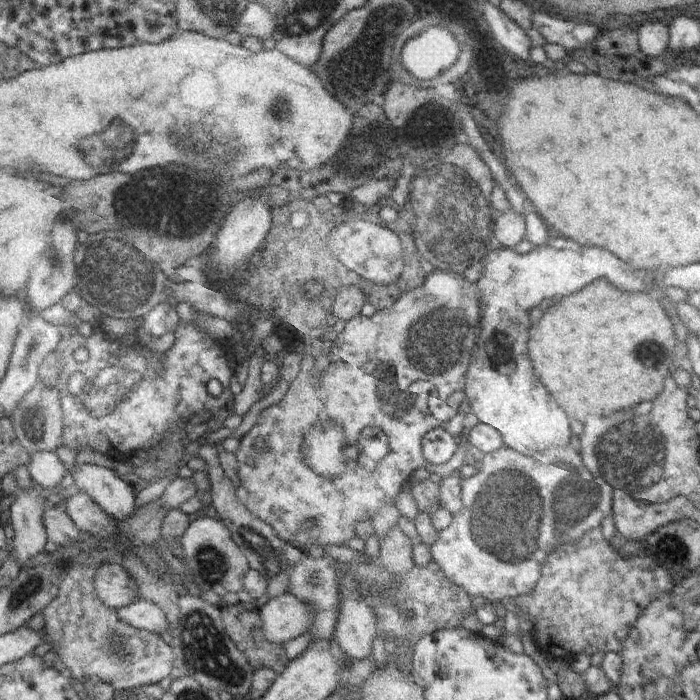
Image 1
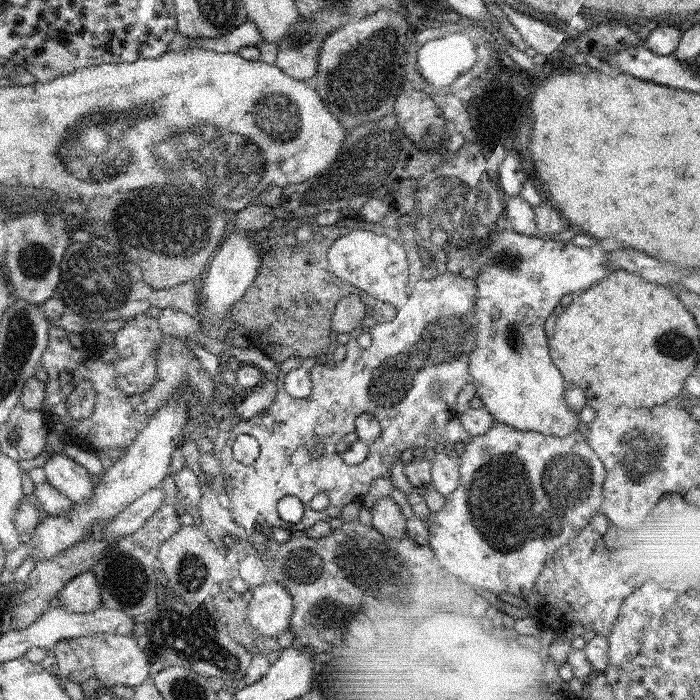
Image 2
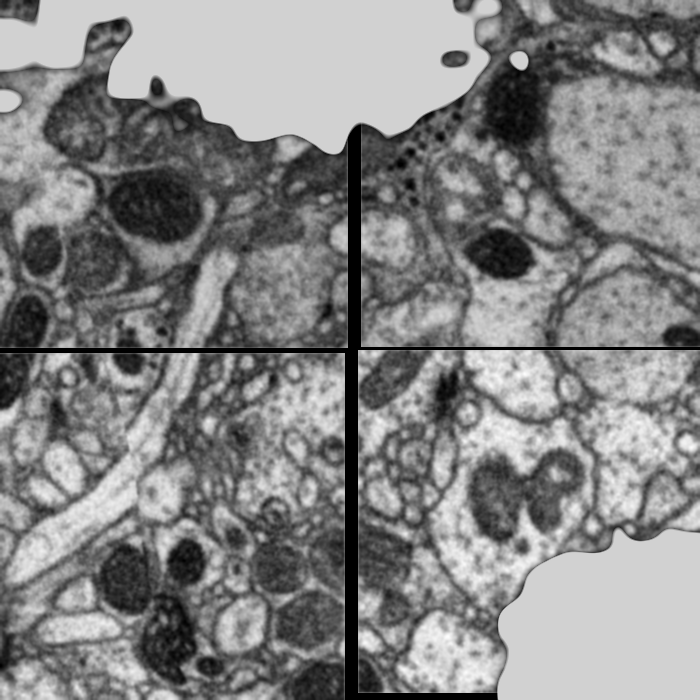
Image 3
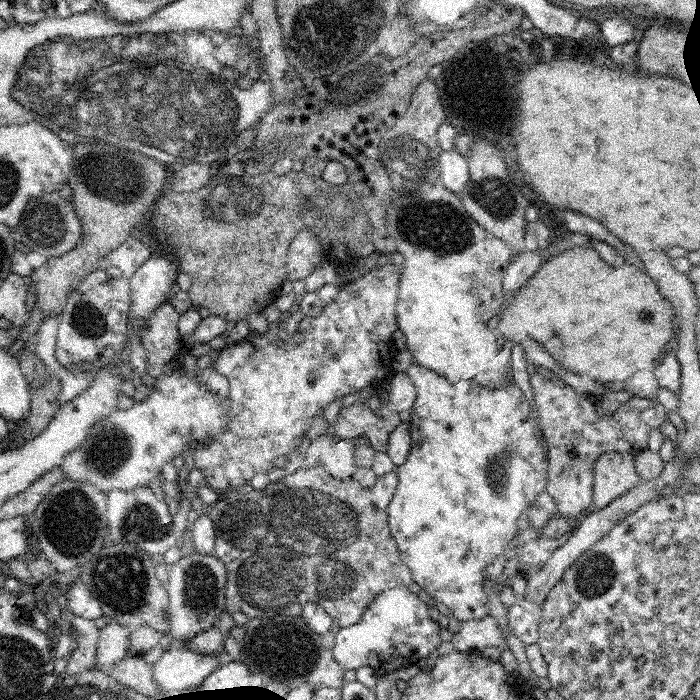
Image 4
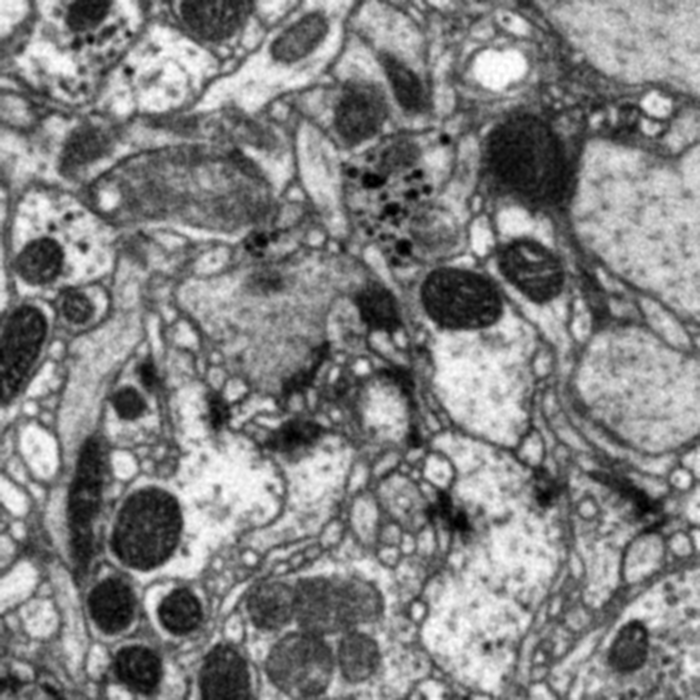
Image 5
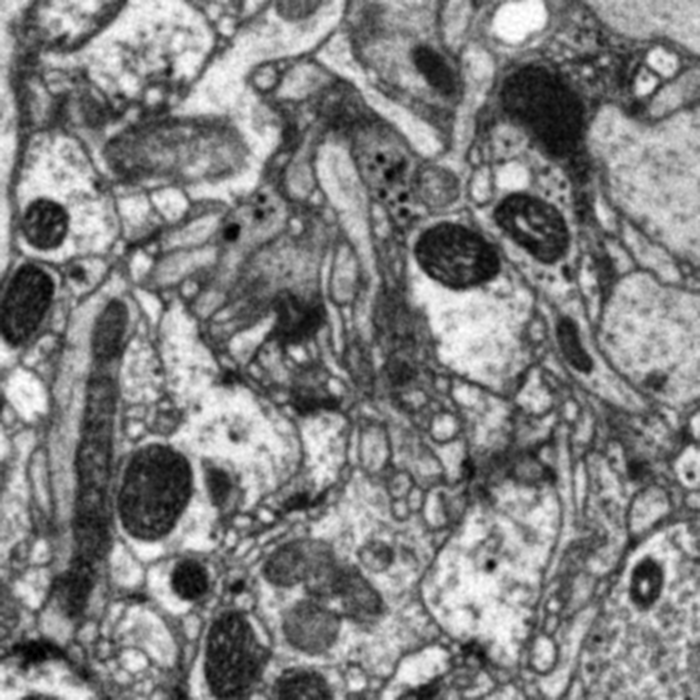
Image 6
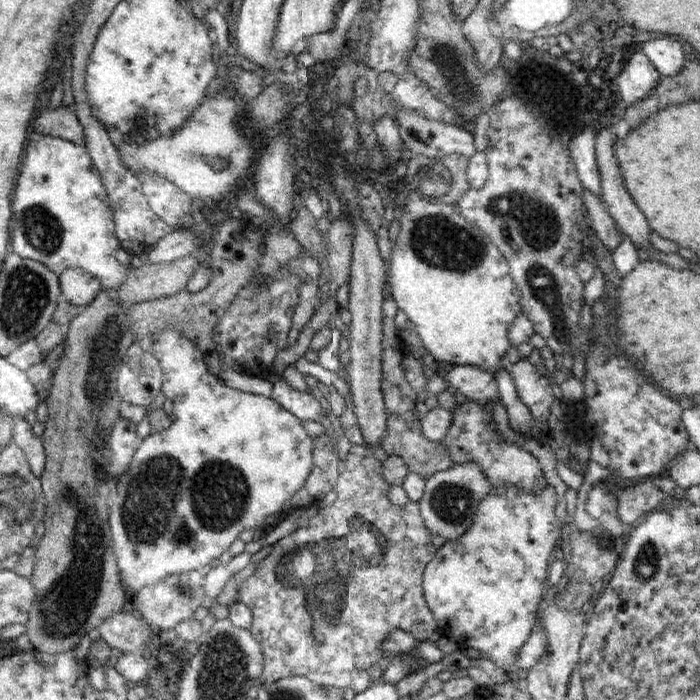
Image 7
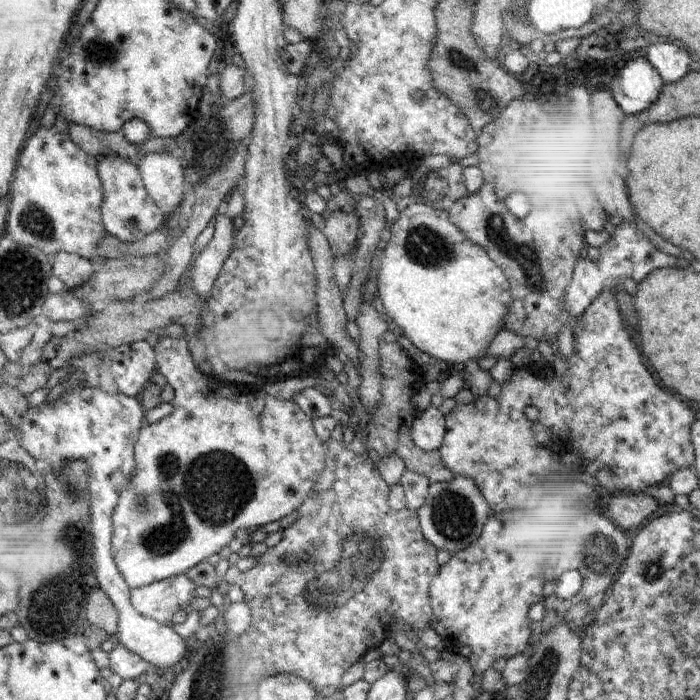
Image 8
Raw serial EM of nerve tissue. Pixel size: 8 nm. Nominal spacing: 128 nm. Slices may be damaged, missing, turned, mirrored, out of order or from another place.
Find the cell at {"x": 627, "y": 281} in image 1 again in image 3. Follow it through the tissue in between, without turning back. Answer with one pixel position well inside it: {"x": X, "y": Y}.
{"x": 515, "y": 282}

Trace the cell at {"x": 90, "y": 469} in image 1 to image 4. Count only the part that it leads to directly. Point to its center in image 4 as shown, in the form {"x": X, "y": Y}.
{"x": 9, "y": 389}

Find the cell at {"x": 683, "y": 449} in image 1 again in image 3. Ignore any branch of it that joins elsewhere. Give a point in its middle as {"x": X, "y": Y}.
{"x": 633, "y": 443}

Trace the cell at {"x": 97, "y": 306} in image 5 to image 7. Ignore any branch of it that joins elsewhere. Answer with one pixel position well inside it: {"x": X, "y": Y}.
{"x": 81, "y": 287}

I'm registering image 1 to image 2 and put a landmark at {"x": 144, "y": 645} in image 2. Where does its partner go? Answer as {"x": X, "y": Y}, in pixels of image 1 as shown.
{"x": 160, "y": 640}

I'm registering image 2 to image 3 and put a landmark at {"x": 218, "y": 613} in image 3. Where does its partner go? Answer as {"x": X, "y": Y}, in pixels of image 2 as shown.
{"x": 233, "y": 608}

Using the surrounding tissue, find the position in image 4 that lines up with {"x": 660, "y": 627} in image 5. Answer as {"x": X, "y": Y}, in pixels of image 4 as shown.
{"x": 629, "y": 547}

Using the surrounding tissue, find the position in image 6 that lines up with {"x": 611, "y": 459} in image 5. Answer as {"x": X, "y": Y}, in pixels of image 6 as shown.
{"x": 620, "y": 414}

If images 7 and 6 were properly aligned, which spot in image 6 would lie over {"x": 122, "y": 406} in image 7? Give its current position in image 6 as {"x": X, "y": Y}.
{"x": 121, "y": 399}

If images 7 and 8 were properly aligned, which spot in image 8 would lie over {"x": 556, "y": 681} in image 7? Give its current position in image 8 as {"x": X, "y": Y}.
{"x": 557, "y": 688}

